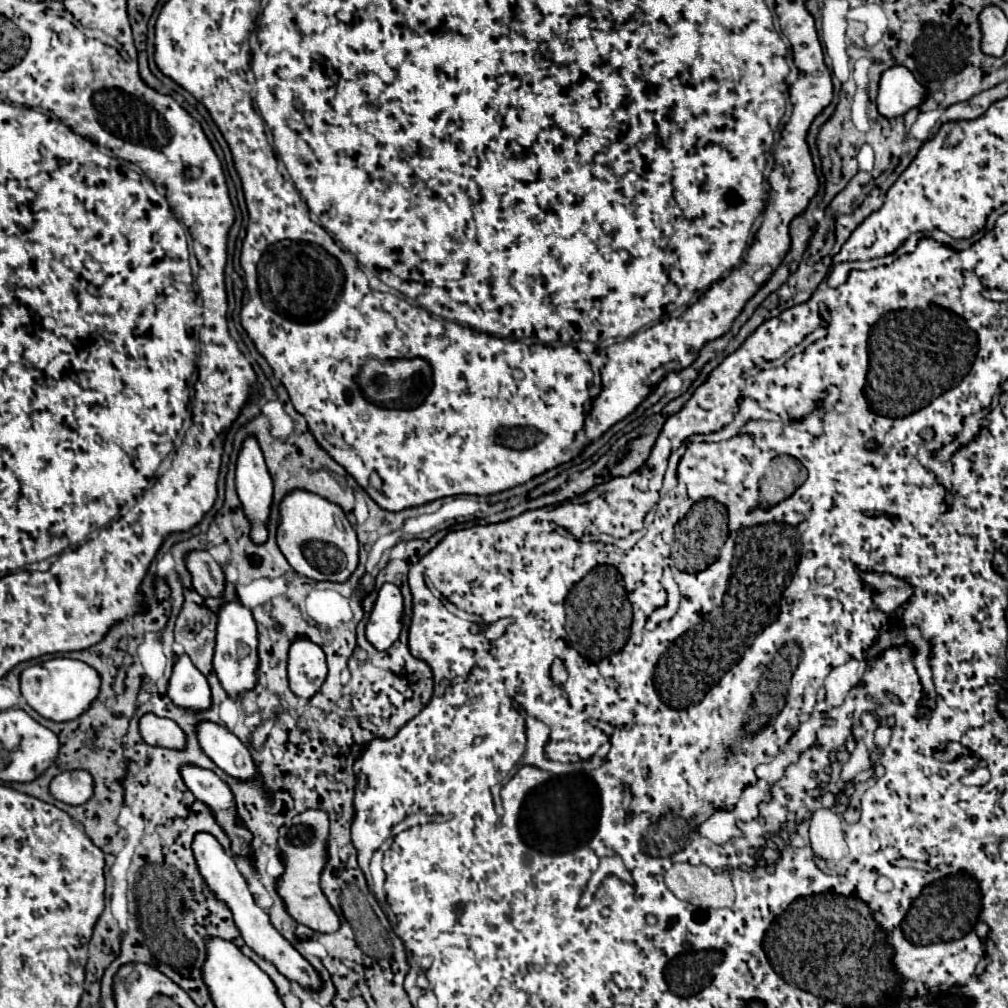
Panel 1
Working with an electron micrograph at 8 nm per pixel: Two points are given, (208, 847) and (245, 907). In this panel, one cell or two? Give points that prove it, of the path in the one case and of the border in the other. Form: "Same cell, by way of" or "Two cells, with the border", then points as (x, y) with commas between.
Same cell, by way of (236, 901)

